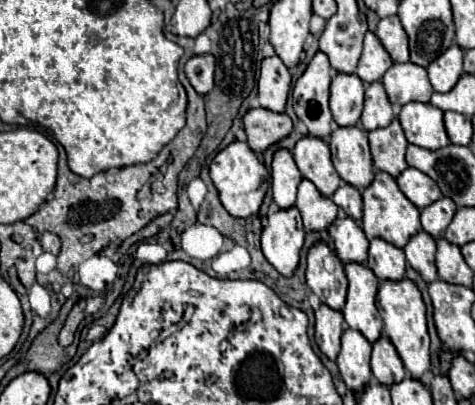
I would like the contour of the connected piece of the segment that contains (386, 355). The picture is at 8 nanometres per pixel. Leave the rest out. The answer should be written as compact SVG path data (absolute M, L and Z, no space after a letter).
M379 337L379 341L375 341L373 345L371 371L373 377L387 387L405 377L403 361L399 361L399 353L395 353L395 345L391 345L387 337Z

